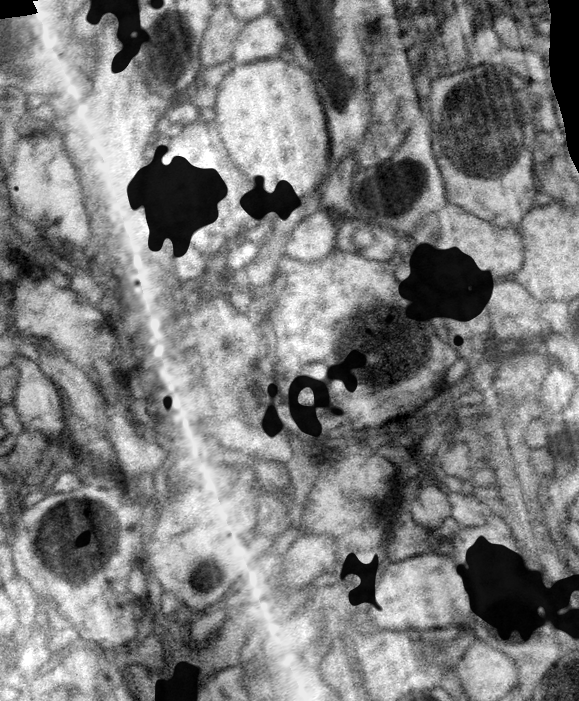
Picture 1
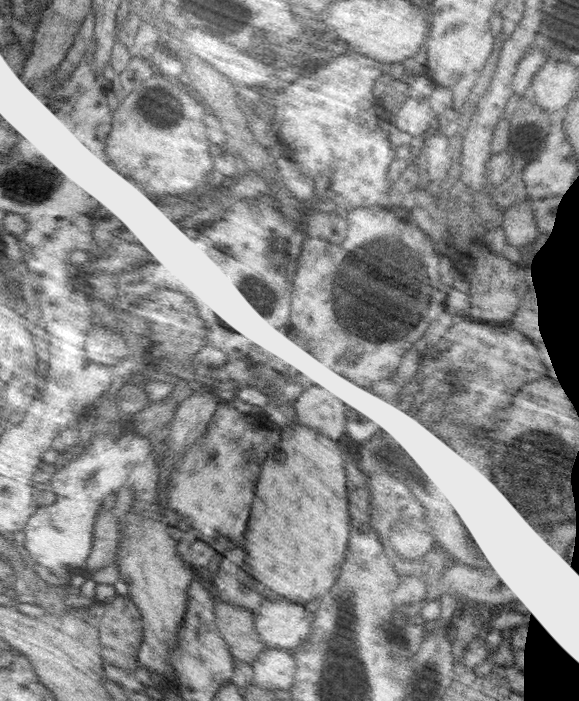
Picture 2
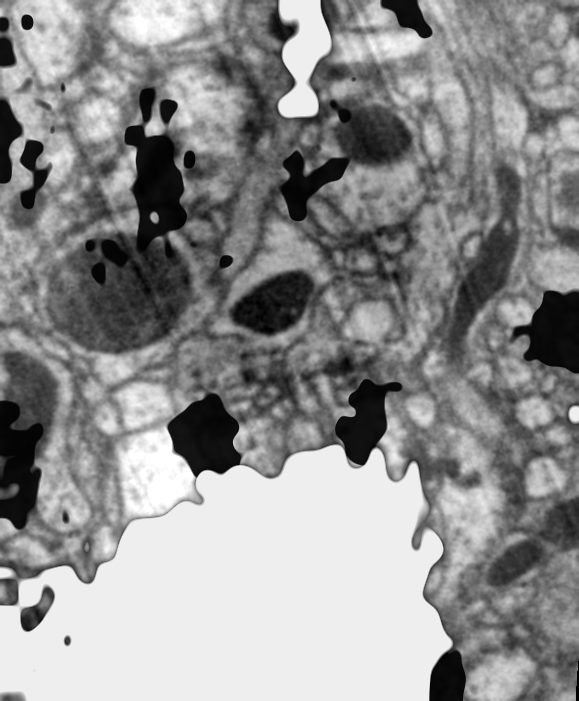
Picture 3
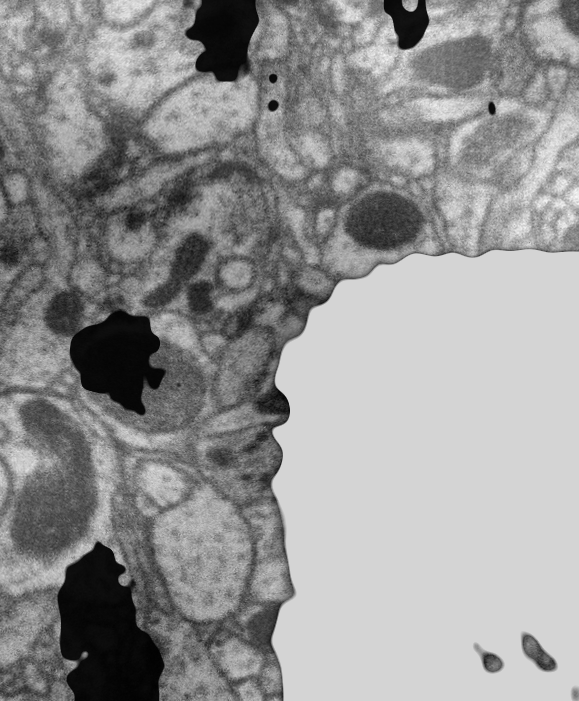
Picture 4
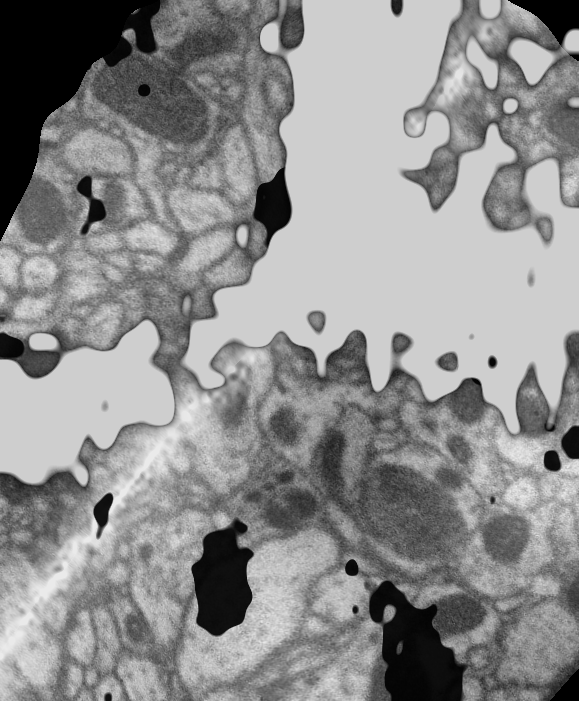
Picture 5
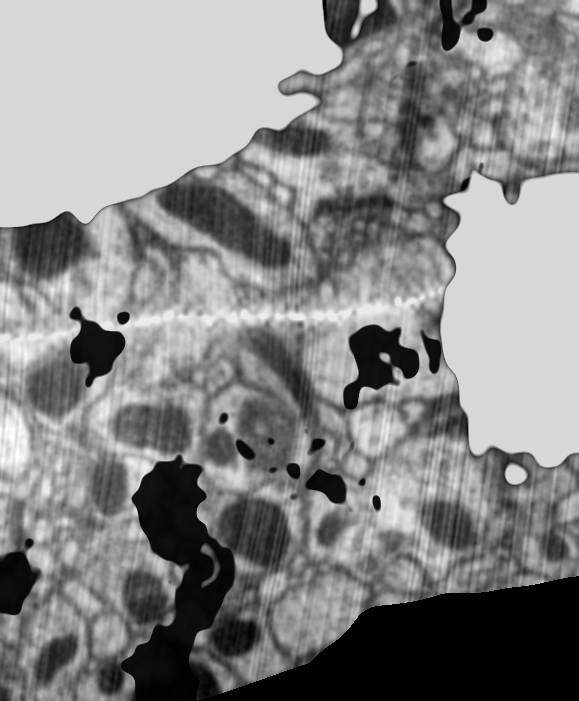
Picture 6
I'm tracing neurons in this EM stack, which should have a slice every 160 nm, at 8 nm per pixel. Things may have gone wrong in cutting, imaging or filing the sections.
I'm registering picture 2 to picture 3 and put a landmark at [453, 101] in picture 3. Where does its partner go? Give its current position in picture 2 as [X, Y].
[85, 83]

